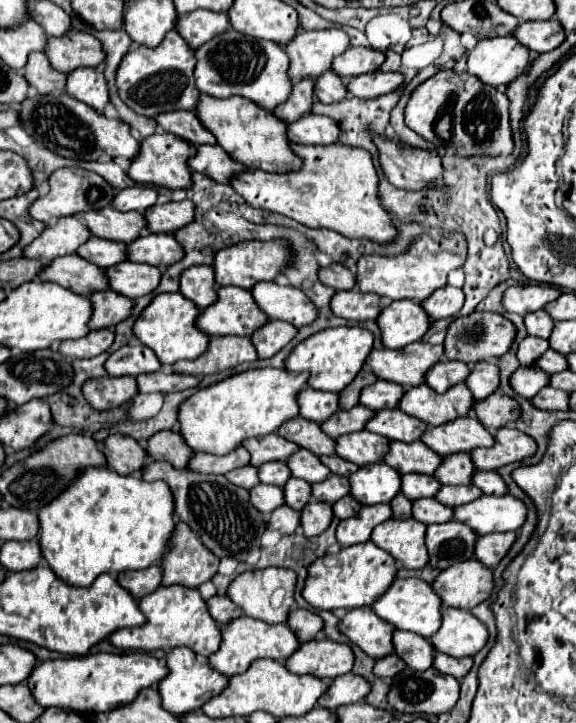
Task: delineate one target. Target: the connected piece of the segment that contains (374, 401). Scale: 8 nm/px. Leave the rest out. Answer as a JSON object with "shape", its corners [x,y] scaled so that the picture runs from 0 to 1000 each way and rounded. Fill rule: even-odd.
{"shape":[[[653,527],[649,533],[635,535],[628,541],[628,560],[642,563],[646,568],[660,568],[660,566],[688,566],[694,552],[701,546],[701,535],[691,530],[677,530],[677,527]]]}

